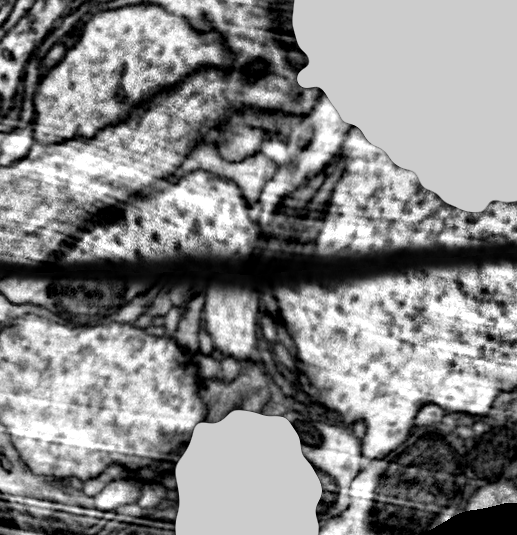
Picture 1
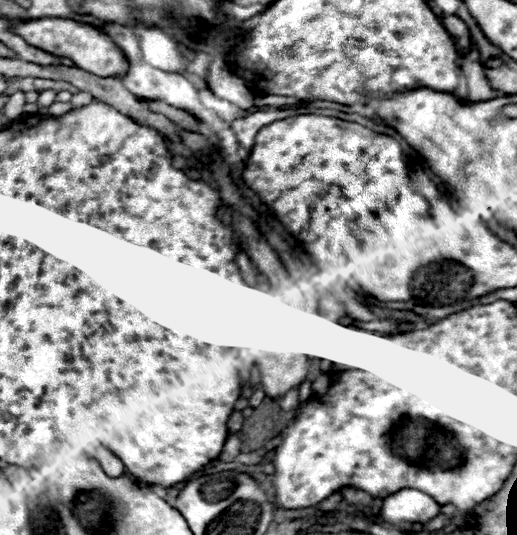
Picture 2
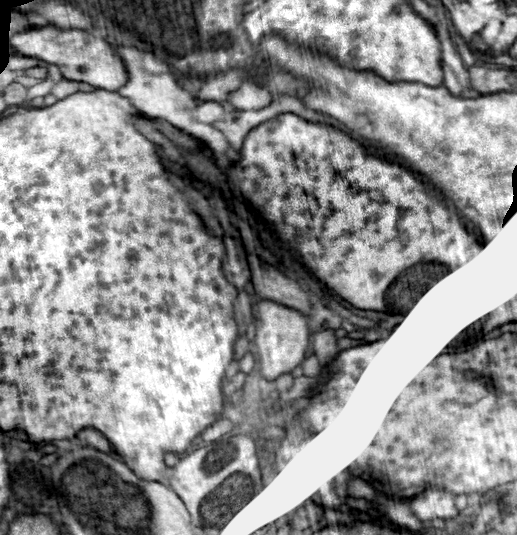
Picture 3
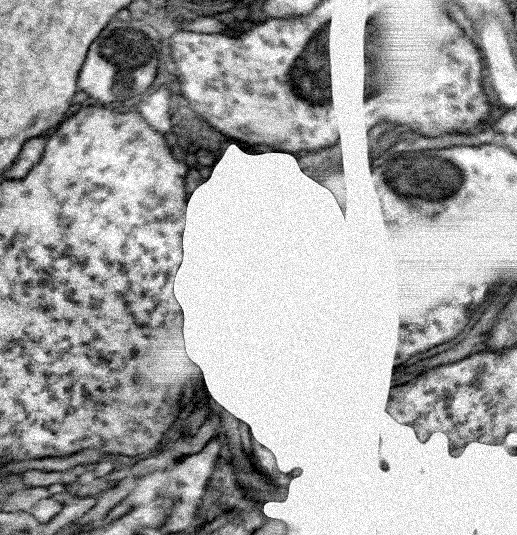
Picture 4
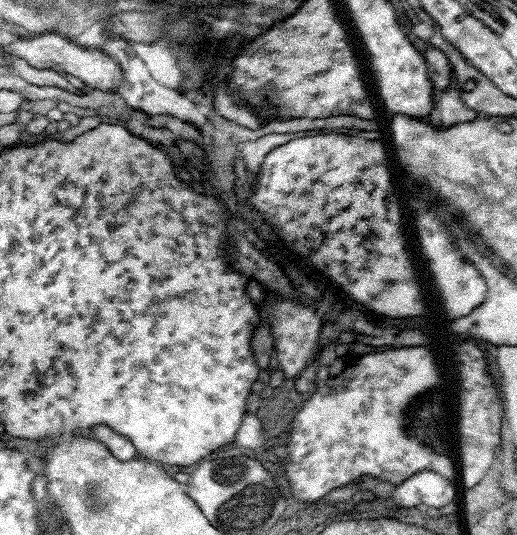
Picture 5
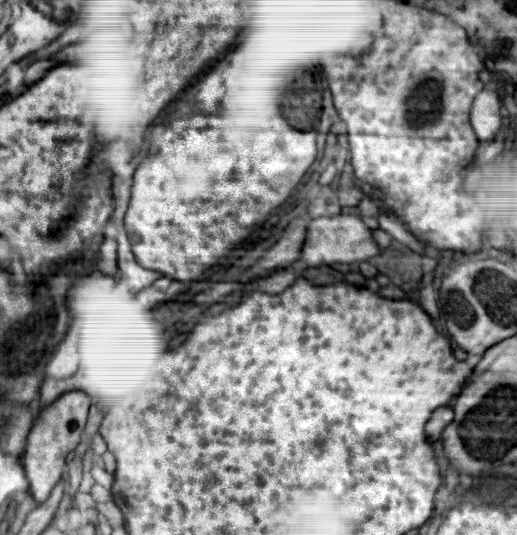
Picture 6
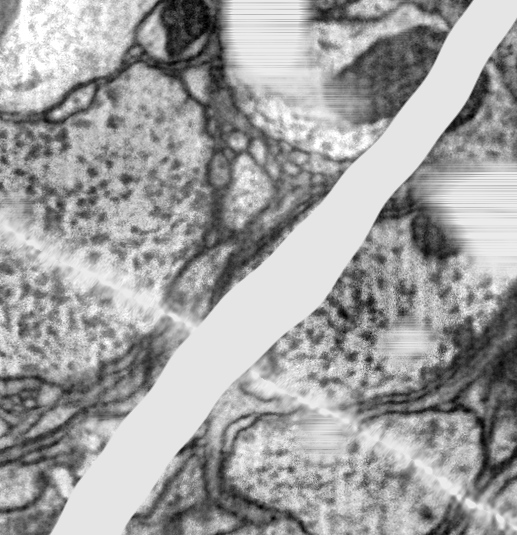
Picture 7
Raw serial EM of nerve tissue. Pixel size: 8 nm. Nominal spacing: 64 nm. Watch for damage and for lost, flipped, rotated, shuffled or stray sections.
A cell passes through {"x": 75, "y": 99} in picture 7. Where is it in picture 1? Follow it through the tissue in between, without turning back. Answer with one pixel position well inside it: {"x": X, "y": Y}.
{"x": 430, "y": 415}

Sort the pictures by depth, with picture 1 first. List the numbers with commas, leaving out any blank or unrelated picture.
1, 3, 6, 2, 5, 4, 7

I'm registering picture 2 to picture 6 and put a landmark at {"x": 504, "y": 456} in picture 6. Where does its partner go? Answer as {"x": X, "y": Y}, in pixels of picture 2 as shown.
{"x": 77, "y": 527}

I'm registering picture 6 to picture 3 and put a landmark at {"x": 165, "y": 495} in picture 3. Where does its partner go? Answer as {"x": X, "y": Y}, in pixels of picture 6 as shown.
{"x": 490, "y": 360}

